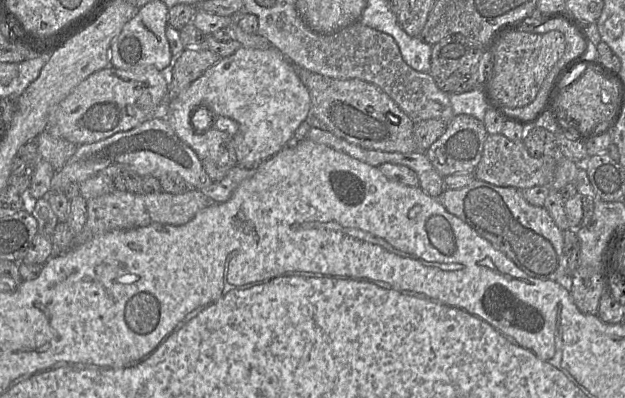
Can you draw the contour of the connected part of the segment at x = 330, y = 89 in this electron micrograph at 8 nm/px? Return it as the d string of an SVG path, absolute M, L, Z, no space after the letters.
M295 66L296 72L311 97L311 119L319 120L329 131L362 148L387 152L415 153L418 147L414 139L414 121L377 85L360 79L339 80L323 76Z

